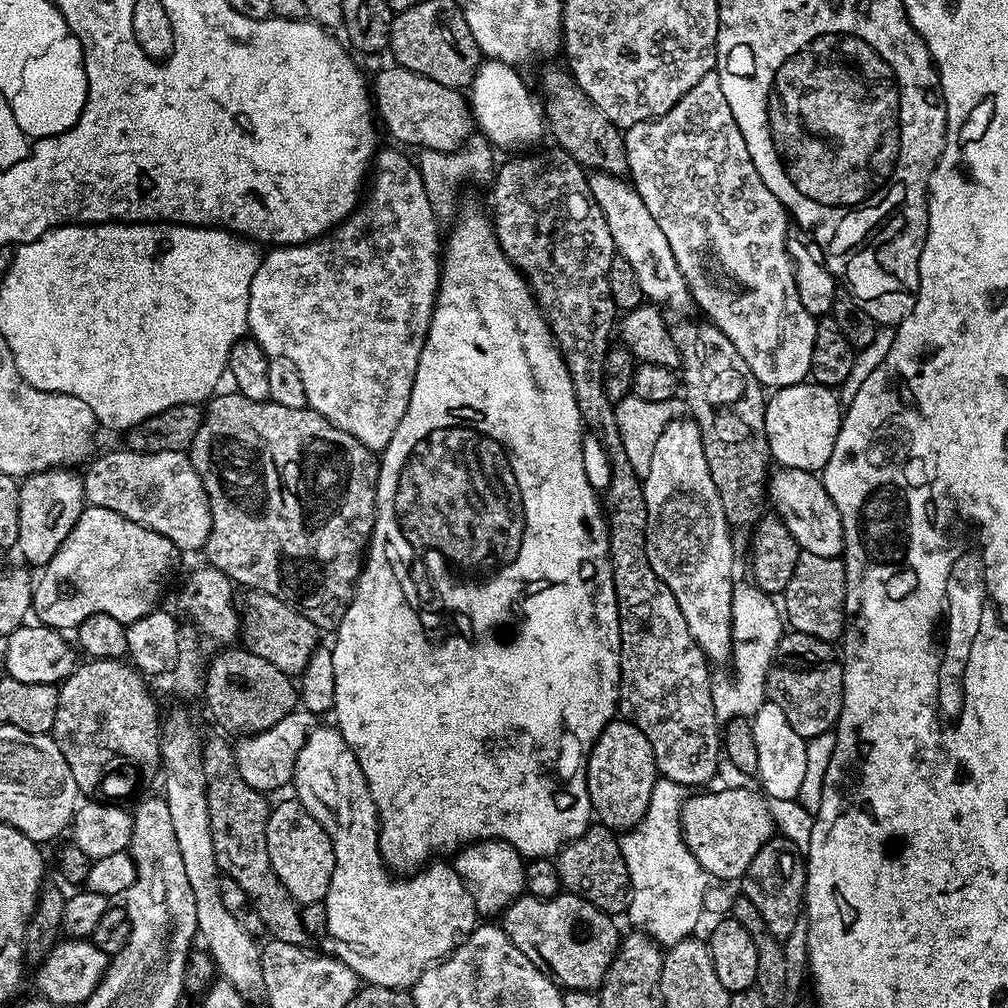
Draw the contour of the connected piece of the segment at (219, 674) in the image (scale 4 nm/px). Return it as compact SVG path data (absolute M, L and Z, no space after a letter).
M243 646L225 647L217 654L216 661L212 665L211 663L207 665L202 689L203 696L205 702L208 703L209 710L212 711L213 718L222 727L236 732L235 734L251 734L266 730L270 726L274 726L274 722L282 722L282 718L286 718L286 714L295 712L298 708L298 688L293 677L282 673L273 663L266 662L266 659L249 652Z

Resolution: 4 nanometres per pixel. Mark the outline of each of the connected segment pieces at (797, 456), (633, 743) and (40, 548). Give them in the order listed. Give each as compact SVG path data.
M805 382L775 389L767 397L764 413L768 451L779 467L815 473L824 469L830 454L834 454L834 442L840 429L842 400L840 404L836 395L824 384Z
M613 718L602 732L598 734L592 751L588 754L586 786L590 794L590 802L592 803L595 819L603 824L605 828L613 830L635 829L650 806L650 794L654 790L657 779L656 759L646 734L642 734L642 730L638 730L636 724L631 724L626 719Z
M61 466L23 477L18 494L18 542L15 551L20 552L25 565L48 564L84 513L84 482L72 471L71 467Z

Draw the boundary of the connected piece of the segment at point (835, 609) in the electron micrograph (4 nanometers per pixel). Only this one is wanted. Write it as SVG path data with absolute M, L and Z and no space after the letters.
M801 551L794 566L794 574L782 593L782 612L786 624L793 632L814 634L814 638L839 641L844 634L846 617L844 599L846 598L846 570L843 559L835 556L819 556Z

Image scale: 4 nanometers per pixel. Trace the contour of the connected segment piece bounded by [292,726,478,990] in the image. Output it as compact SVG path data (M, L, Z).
M317 726L313 728L312 733L306 738L302 750L298 750L298 758L296 759L294 774L292 775L292 784L294 785L294 789L296 788L296 792L294 792L295 799L299 800L300 805L324 827L332 843L332 849L334 850L336 865L334 866L334 874L330 878L328 895L324 897L323 902L326 906L326 918L328 919L327 935L331 938L333 937L340 943L340 945L334 949L335 955L346 966L350 966L350 970L354 970L361 981L367 982L368 984L386 986L387 988L398 988L401 990L411 989L416 979L419 978L427 968L443 960L445 956L449 956L449 954L478 927L478 913L474 902L470 898L470 894L466 890L466 886L462 882L462 878L456 873L455 867L453 867L451 863L436 864L437 862L429 863L423 870L417 871L407 878L397 878L393 875L388 865L384 863L384 859L380 853L380 822L376 819L376 807L370 798L370 790L366 786L366 778L354 758L354 750L350 750L350 746L342 738L339 728L335 726L329 726L329 728Z

